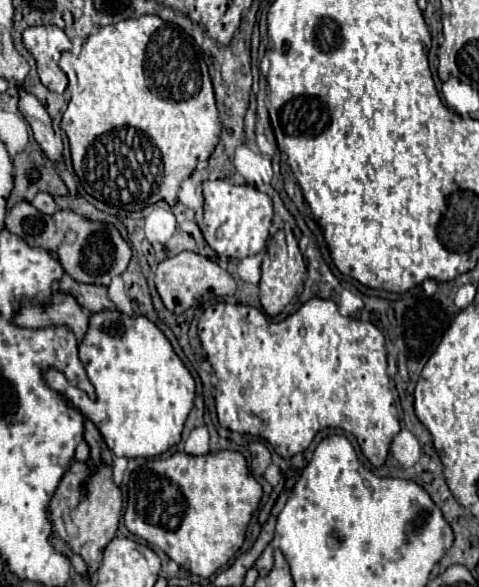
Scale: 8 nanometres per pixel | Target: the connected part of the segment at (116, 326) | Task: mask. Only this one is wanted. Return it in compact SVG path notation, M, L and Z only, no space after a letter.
M101 310L93 314L89 318L89 330L79 344L79 358L91 384L95 386L95 400L91 400L81 388L71 388L65 374L55 368L47 368L43 372L43 378L49 388L59 392L65 400L69 400L71 406L75 406L99 428L105 444L115 456L153 458L167 452L173 444L181 440L183 424L189 410L193 408L195 380L187 366L181 362L181 358L175 354L171 342L147 316L139 314L137 318L131 318L117 310Z

